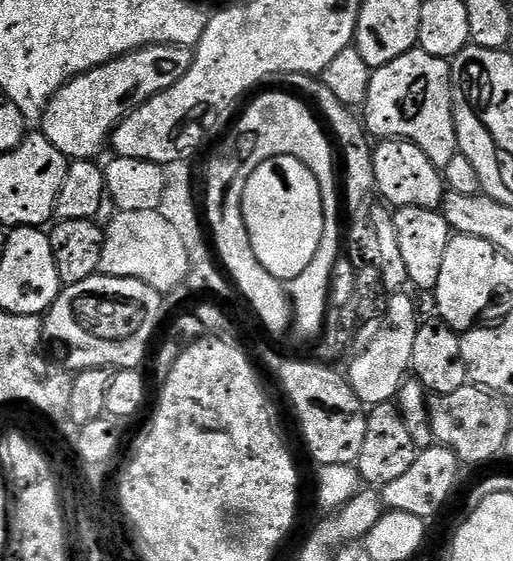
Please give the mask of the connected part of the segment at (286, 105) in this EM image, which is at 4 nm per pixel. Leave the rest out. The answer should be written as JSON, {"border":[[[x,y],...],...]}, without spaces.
{"border":[[[289,91],[280,92],[269,93],[265,97],[263,116],[265,131],[268,134],[265,138],[265,150],[274,153],[276,157],[299,159],[299,163],[303,163],[311,171],[311,175],[315,175],[315,183],[319,183],[319,195],[323,199],[323,209],[329,207],[329,217],[343,217],[343,215],[333,215],[333,213],[343,213],[343,211],[333,211],[333,203],[343,203],[343,193],[339,188],[339,157],[326,126],[300,96]]]}

